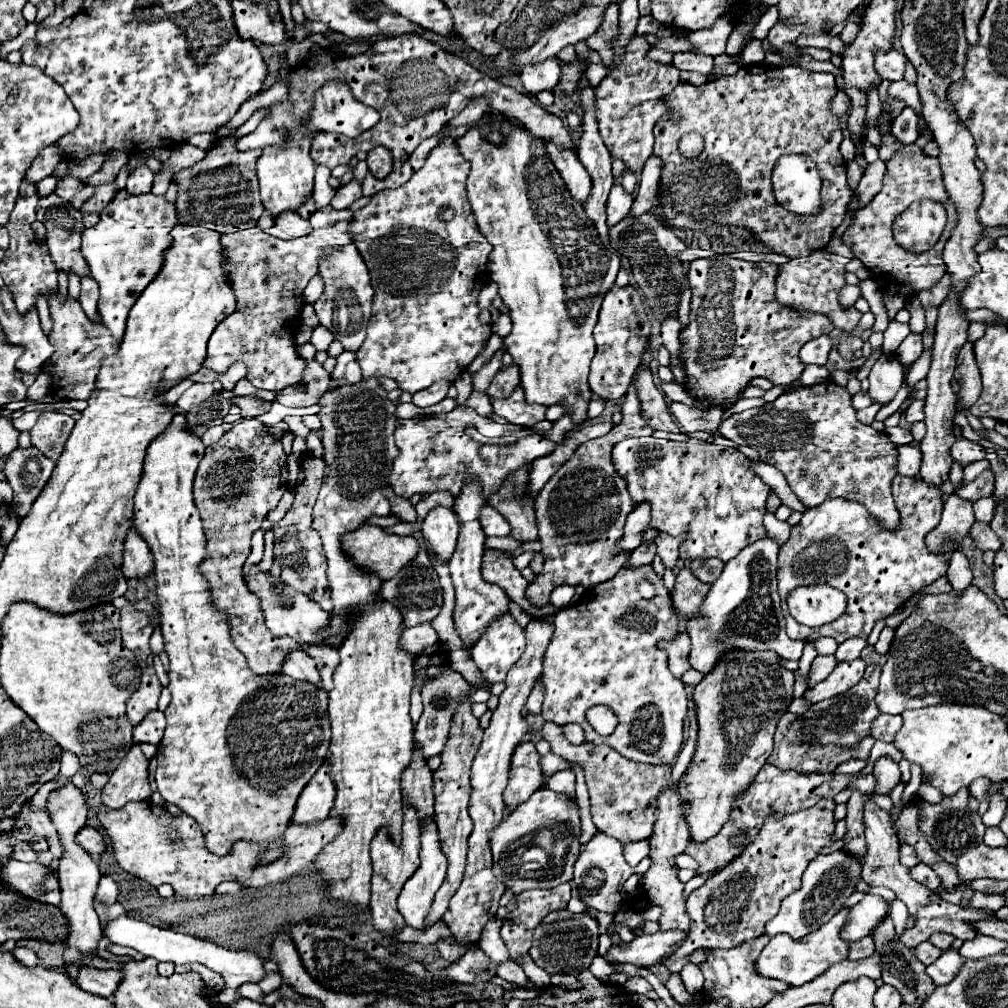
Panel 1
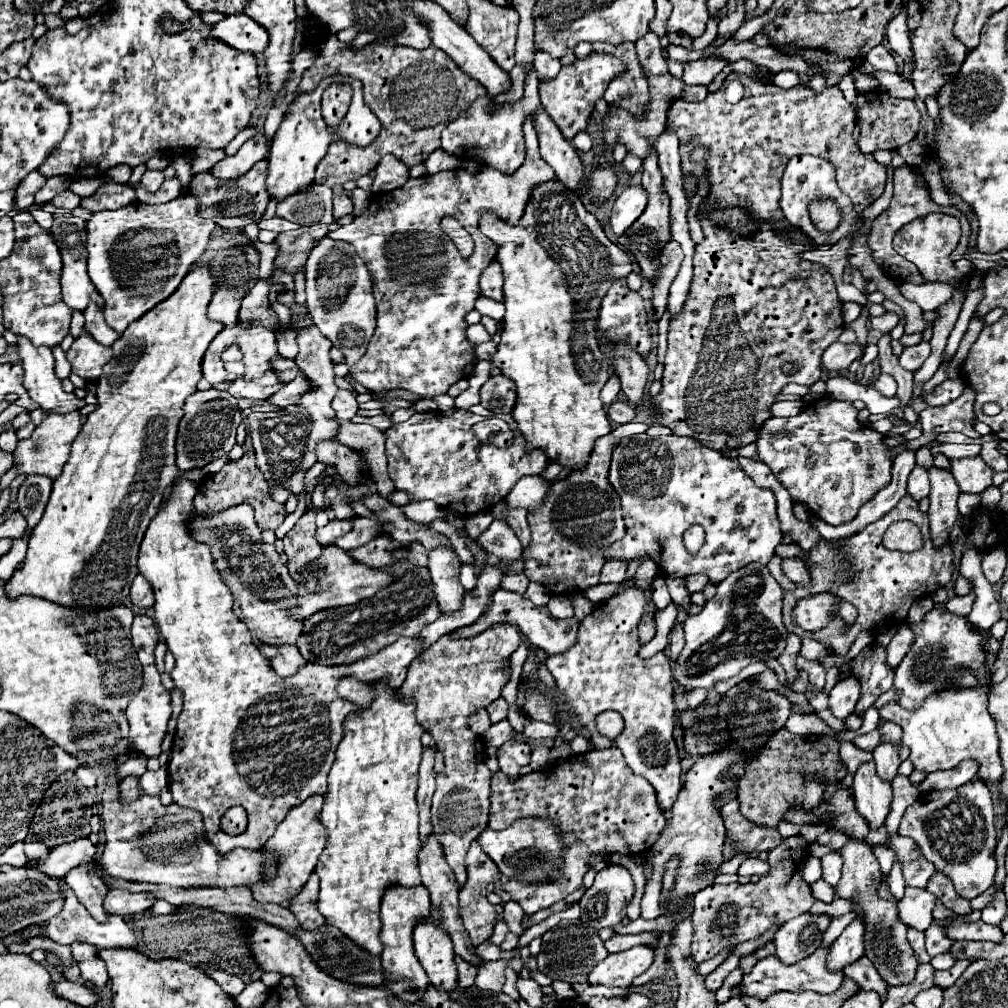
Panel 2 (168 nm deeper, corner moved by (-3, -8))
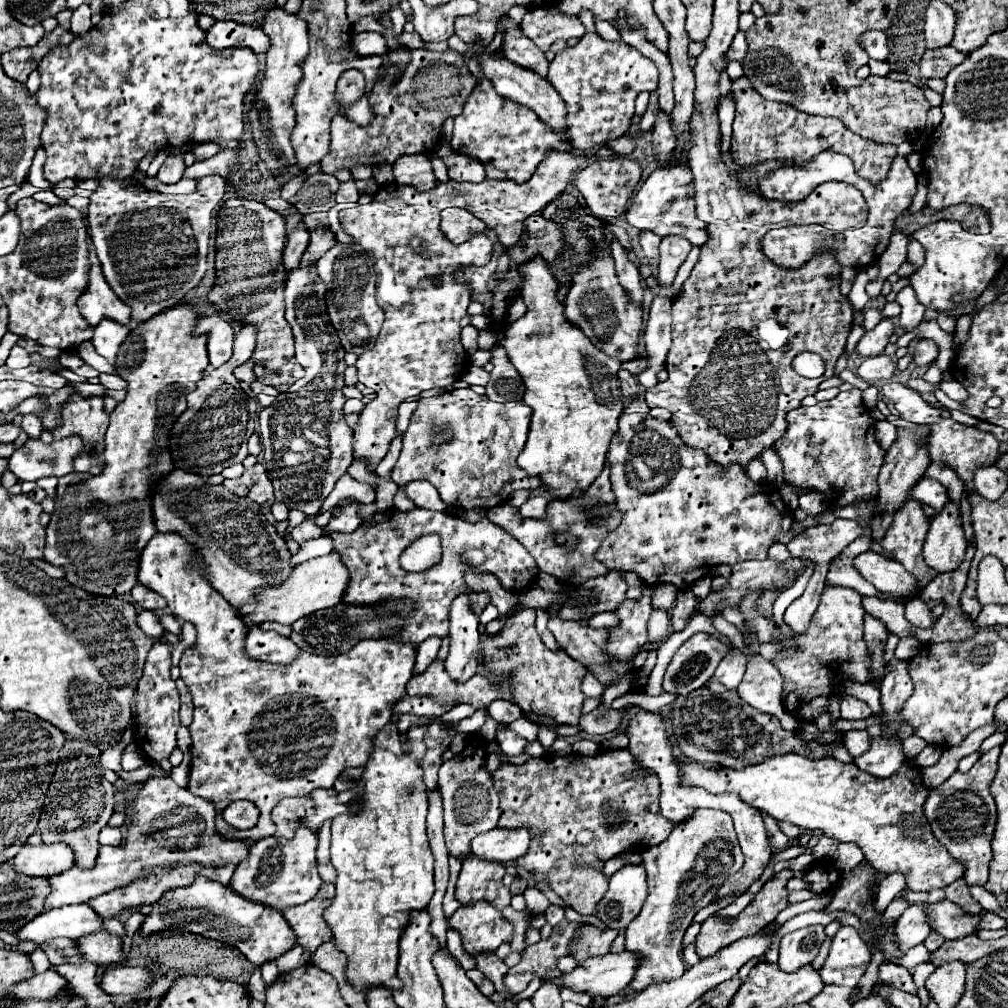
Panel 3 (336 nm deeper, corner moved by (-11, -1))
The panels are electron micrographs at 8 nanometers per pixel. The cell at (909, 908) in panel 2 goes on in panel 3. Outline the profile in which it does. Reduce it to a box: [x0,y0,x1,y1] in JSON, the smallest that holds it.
[894,903,930,951]

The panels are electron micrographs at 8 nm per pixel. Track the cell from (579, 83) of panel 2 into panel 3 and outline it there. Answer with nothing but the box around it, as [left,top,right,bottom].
[548,33,658,149]

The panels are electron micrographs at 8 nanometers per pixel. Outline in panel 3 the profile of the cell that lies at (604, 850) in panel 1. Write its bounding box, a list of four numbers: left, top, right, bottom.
[598,865,646,929]

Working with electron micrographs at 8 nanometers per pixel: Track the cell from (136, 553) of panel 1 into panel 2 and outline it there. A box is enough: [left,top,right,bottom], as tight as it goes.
[130,574,154,608]

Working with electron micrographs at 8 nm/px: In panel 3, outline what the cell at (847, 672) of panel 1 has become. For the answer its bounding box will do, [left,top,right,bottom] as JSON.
[840,695,872,721]

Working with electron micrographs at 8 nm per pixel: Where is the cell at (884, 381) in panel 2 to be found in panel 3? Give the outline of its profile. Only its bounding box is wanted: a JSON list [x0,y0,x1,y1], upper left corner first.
[858,355,896,381]

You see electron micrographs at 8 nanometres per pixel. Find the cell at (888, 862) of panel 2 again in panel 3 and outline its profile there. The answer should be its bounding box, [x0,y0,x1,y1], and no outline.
[875,873,905,914]

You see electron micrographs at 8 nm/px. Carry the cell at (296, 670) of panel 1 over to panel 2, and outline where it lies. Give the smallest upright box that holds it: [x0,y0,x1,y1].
[270,644,308,676]

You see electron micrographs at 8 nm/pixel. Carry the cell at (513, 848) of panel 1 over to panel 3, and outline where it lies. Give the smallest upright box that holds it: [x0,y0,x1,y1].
[470,829,530,863]

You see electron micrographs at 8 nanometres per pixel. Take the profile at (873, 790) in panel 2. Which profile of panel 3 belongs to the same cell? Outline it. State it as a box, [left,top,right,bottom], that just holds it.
[854,717,904,777]

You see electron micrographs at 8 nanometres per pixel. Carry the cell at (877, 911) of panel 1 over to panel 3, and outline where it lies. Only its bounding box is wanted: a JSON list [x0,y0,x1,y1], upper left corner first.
[820,927,870,987]

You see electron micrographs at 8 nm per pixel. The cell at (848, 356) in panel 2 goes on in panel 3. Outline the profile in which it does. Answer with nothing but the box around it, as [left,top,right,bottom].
[856,319,894,357]

